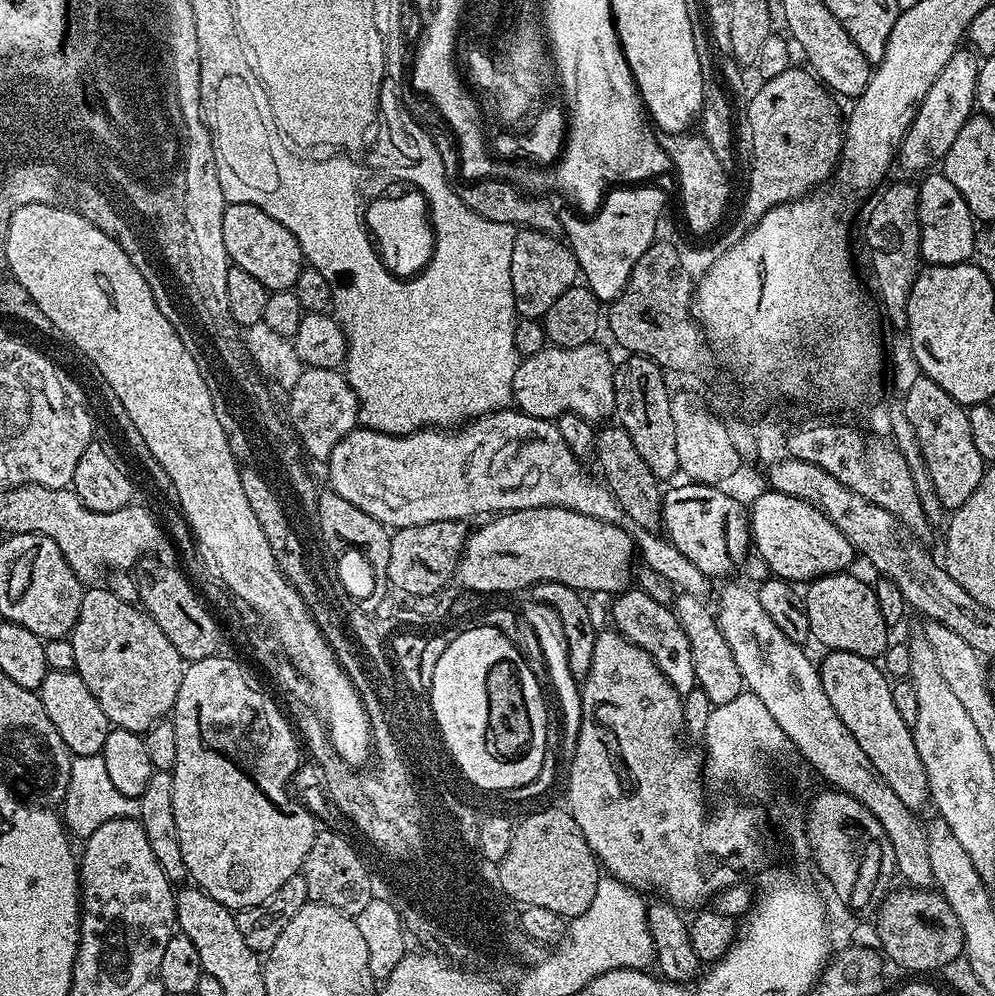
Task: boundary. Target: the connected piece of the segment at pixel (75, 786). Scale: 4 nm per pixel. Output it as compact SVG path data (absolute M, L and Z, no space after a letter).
M102 754L73 757L70 784L67 786L67 794L64 796L62 805L62 819L65 827L75 839L88 839L94 830L114 818L137 819L139 815L139 799L121 794L115 789L114 782L111 781L110 774L107 773L106 762Z

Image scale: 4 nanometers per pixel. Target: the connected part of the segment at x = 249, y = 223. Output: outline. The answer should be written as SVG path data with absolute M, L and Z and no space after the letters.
M228 204L222 218L222 235L227 259L235 267L246 270L246 274L258 278L269 293L295 289L298 274L306 267L302 246L298 246L298 238L294 238L282 222L274 222L266 210L249 204Z

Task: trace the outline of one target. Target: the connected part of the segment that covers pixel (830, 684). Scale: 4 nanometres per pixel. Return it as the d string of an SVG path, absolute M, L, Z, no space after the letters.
M829 651L827 655L828 657L824 661L819 661L818 667L822 690L826 690L826 698L830 698L830 706L834 706L834 714L838 714L838 718L842 718L846 730L850 730L850 734L854 734L854 742L858 742L858 746L862 746L866 758L870 758L876 773L888 783L890 790L894 790L894 794L898 794L898 798L902 798L902 806L919 810L924 803L927 805L930 797L926 770L922 766L922 759L918 756L912 729L902 720L897 707L894 706L894 701L891 698L892 684L880 673L879 663L849 652Z

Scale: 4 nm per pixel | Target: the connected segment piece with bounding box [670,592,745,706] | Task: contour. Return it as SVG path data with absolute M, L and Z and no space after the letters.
M680 592L673 599L670 607L678 618L678 626L682 626L682 630L686 630L686 638L690 638L690 654L694 657L694 674L697 685L715 706L738 698L738 694L745 691L745 687L742 670L738 670L738 662L734 662L730 642L726 642L713 609L708 609L704 603L705 601L701 597Z

